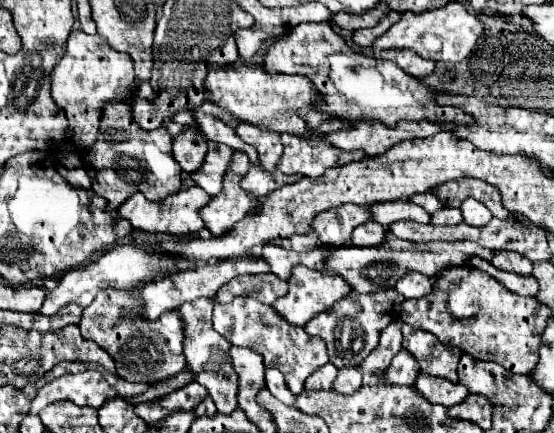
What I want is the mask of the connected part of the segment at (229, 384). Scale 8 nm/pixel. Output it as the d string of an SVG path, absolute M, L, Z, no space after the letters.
M193 301L179 307L181 319L183 319L183 335L185 335L183 345L185 345L187 369L193 375L193 381L201 383L209 391L209 395L213 397L213 401L217 405L217 411L231 413L237 407L237 387L239 387L239 379L237 379L237 373L235 373L231 357L229 357L231 343L225 337L221 337L209 323L205 323L205 325L201 323L199 327L195 327L193 307L195 307Z

